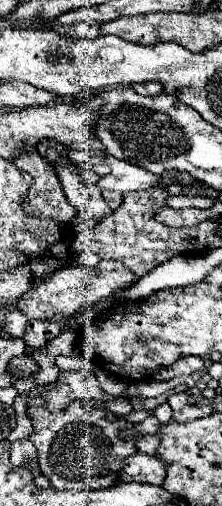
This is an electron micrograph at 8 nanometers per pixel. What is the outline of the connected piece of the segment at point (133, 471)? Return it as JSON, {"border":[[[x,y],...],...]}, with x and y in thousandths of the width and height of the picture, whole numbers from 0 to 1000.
{"border":[[[572,901],[536,933],[536,953],[626,953],[626,957],[734,957],[743,917],[707,901]]]}

